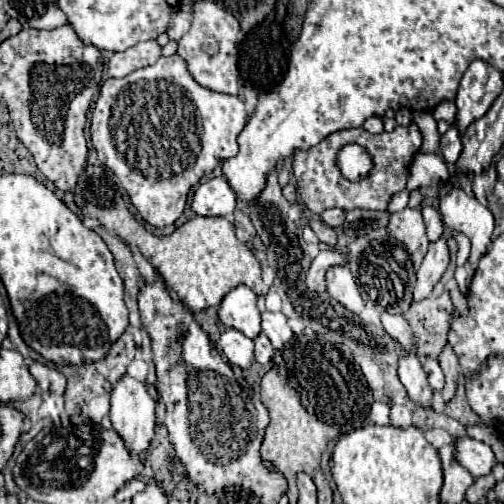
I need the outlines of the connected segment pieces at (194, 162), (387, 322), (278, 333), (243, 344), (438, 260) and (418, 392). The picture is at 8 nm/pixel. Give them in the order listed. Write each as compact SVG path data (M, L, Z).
M172 55L160 57L154 65L138 69L122 79L106 79L94 105L90 133L98 159L118 175L136 211L146 223L162 229L182 215L192 185L204 175L210 175L218 163L238 153L236 137L246 125L246 117L240 97L198 85L188 71L188 63L180 55Z
M382 313L380 315L384 329L388 331L390 337L394 337L402 347L410 349L414 345L414 333L408 325L408 321L402 315L390 315L390 313Z
M270 311L262 313L262 331L268 335L270 343L276 349L282 349L284 343L290 341L294 335L292 329L288 327L286 315L284 313L270 313Z
M226 329L218 341L230 365L248 369L254 363L254 341L236 329Z
M440 237L438 241L432 241L428 247L428 253L418 269L418 283L414 287L414 301L422 301L424 297L430 295L434 285L444 275L448 261L450 261L450 253L448 253L446 239Z
M404 355L398 359L398 377L404 383L410 399L422 407L428 405L432 397L432 389L426 379L426 371L422 369L416 355Z

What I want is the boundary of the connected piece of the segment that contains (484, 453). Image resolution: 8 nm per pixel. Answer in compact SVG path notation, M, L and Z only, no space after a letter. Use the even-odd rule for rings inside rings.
M468 435L456 437L454 451L456 451L456 461L462 467L466 467L474 479L488 475L496 463L492 449L476 439L470 439Z

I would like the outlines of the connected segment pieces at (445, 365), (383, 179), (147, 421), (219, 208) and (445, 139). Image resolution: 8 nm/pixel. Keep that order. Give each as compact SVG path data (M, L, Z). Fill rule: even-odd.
M448 343L444 345L438 361L440 361L440 367L446 375L446 385L442 389L442 395L444 395L444 401L450 401L454 397L454 391L456 391L456 381L460 375L460 363L458 363L458 357L454 355L454 351Z
M412 123L410 127L398 125L392 133L384 131L380 135L372 135L364 129L336 131L336 133L328 135L322 143L318 143L306 151L294 153L292 167L294 167L298 193L304 201L304 205L312 213L318 213L318 215L330 207L340 207L344 211L350 211L350 209L384 211L388 207L392 195L406 187L406 181L410 175L408 167L410 167L414 155L418 153L420 145L422 145L422 135L420 135L416 123ZM344 143L360 143L370 151L370 155L374 157L374 169L372 169L370 177L366 177L358 183L350 183L350 181L342 179L342 175L336 169L336 153L338 153L338 147L342 147Z
M122 377L114 389L112 389L112 403L110 403L110 421L112 429L124 439L128 451L132 457L138 457L140 453L148 453L150 443L154 439L154 401L148 395L148 389L144 383L132 377Z
M214 177L200 183L192 197L196 215L228 215L236 207L236 195L224 177Z
M454 125L440 137L440 151L438 153L446 163L454 163L460 157L462 141L460 141L460 133Z

